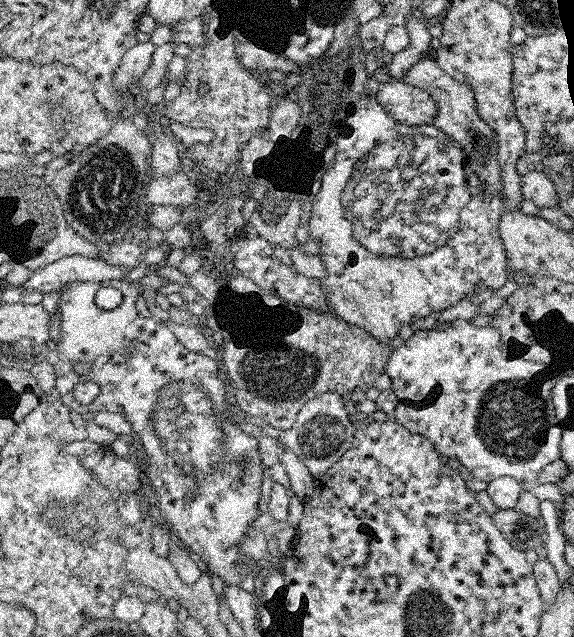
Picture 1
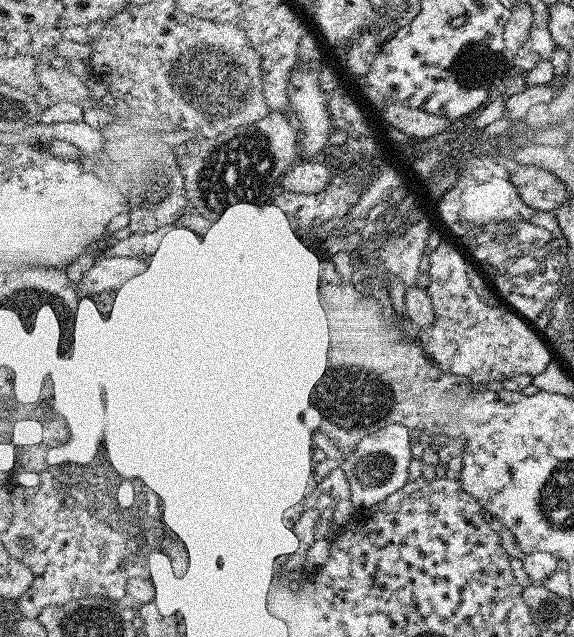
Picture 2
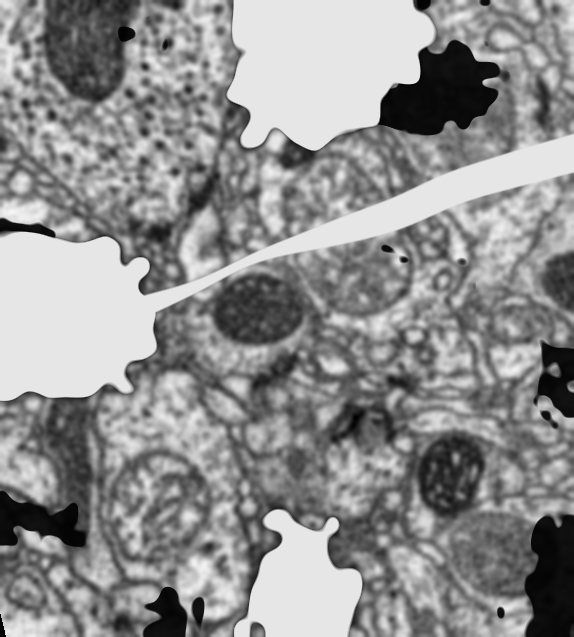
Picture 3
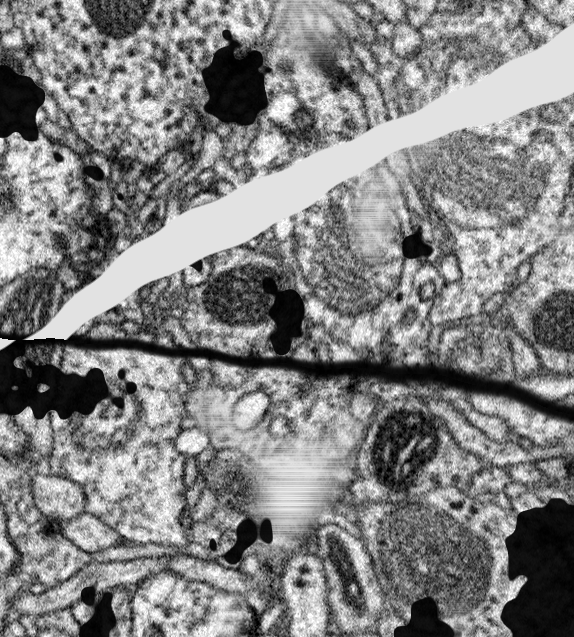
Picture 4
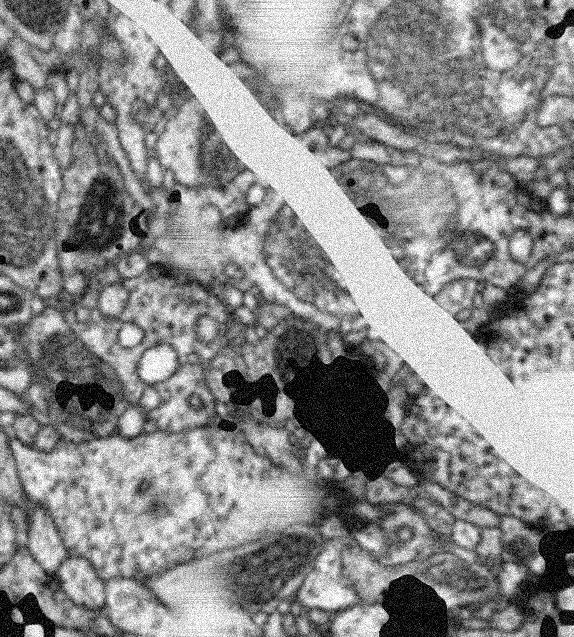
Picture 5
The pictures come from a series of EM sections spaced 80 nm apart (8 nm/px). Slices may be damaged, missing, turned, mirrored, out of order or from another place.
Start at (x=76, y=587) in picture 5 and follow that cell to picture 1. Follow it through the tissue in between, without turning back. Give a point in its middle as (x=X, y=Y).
(x=411, y=105)

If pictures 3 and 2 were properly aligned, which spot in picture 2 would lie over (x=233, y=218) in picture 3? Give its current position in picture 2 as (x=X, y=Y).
(x=346, y=483)

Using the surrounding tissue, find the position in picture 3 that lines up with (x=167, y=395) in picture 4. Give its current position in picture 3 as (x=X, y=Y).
(x=212, y=467)

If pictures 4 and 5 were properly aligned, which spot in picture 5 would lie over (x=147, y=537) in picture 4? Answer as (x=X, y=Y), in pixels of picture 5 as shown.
(x=33, y=485)

